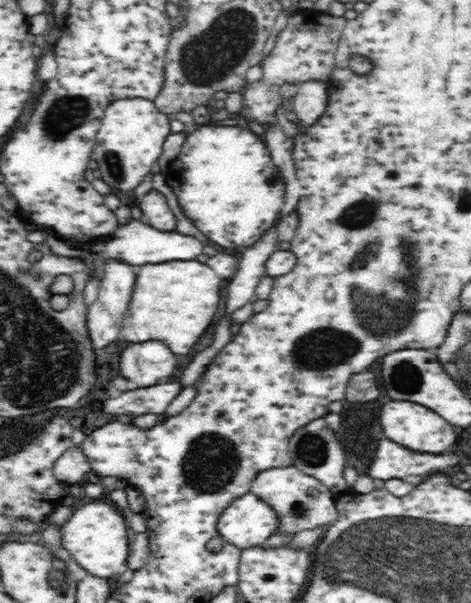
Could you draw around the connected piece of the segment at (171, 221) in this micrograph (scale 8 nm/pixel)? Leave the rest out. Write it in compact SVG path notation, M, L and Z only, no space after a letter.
M155 189L147 192L139 204L140 209L143 209L145 217L149 219L149 225L163 232L173 232L177 229L175 223L175 215L167 205L165 195Z

